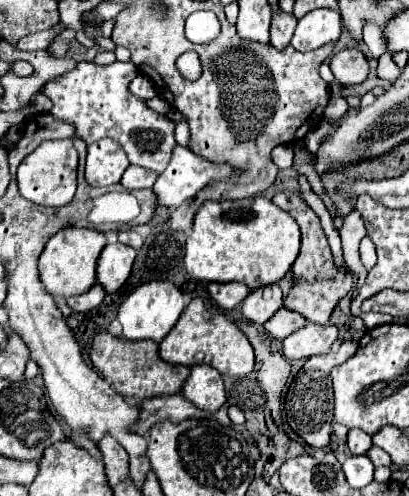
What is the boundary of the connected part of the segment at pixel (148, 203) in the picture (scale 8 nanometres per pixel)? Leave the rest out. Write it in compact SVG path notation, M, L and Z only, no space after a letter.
M137 190L137 192L131 192L131 194L137 198L137 202L141 206L141 214L137 216L137 224L149 222L153 212L155 212L155 206L157 206L157 200L155 200L153 192L151 190Z

